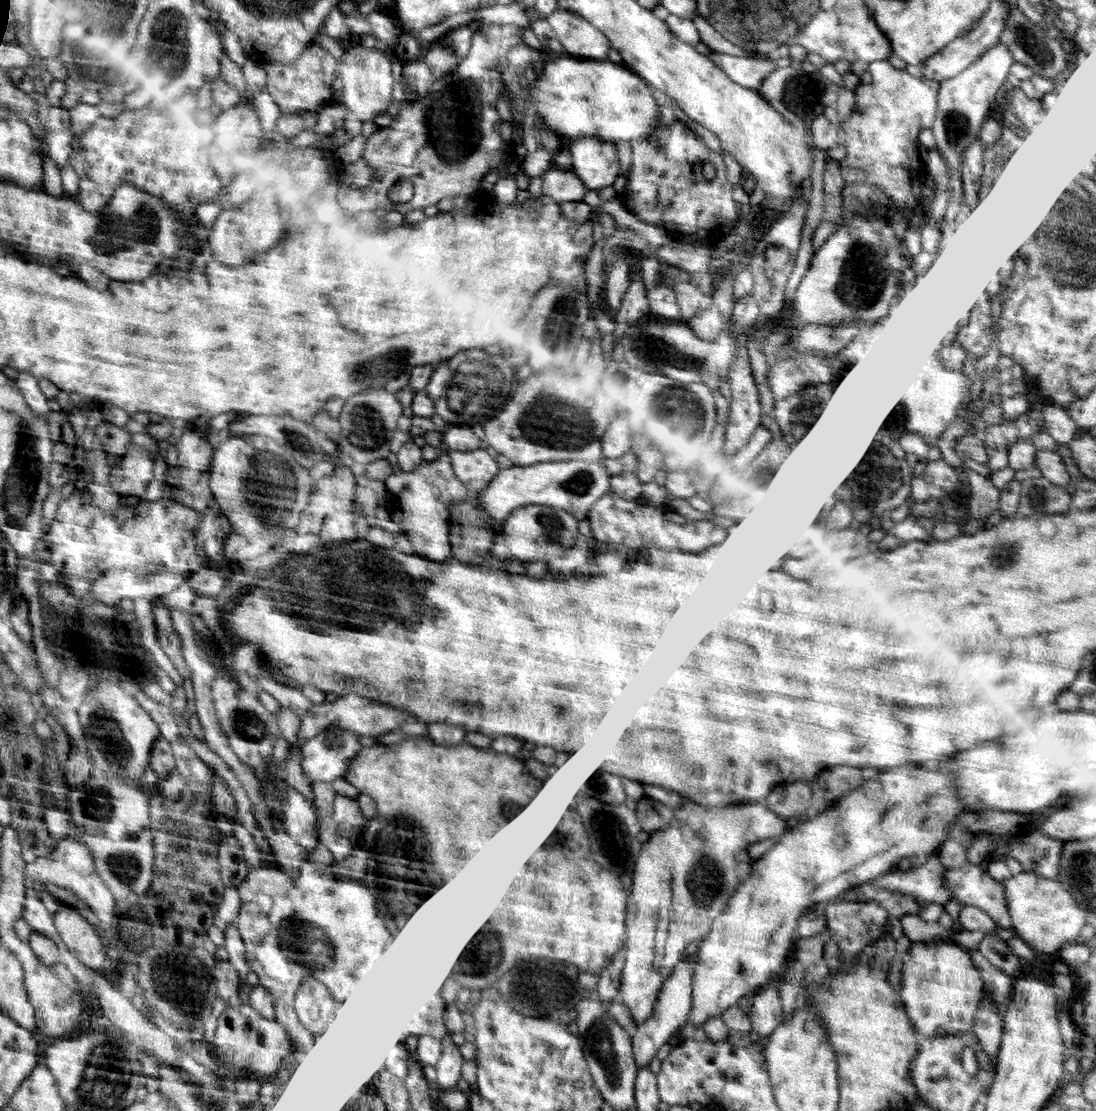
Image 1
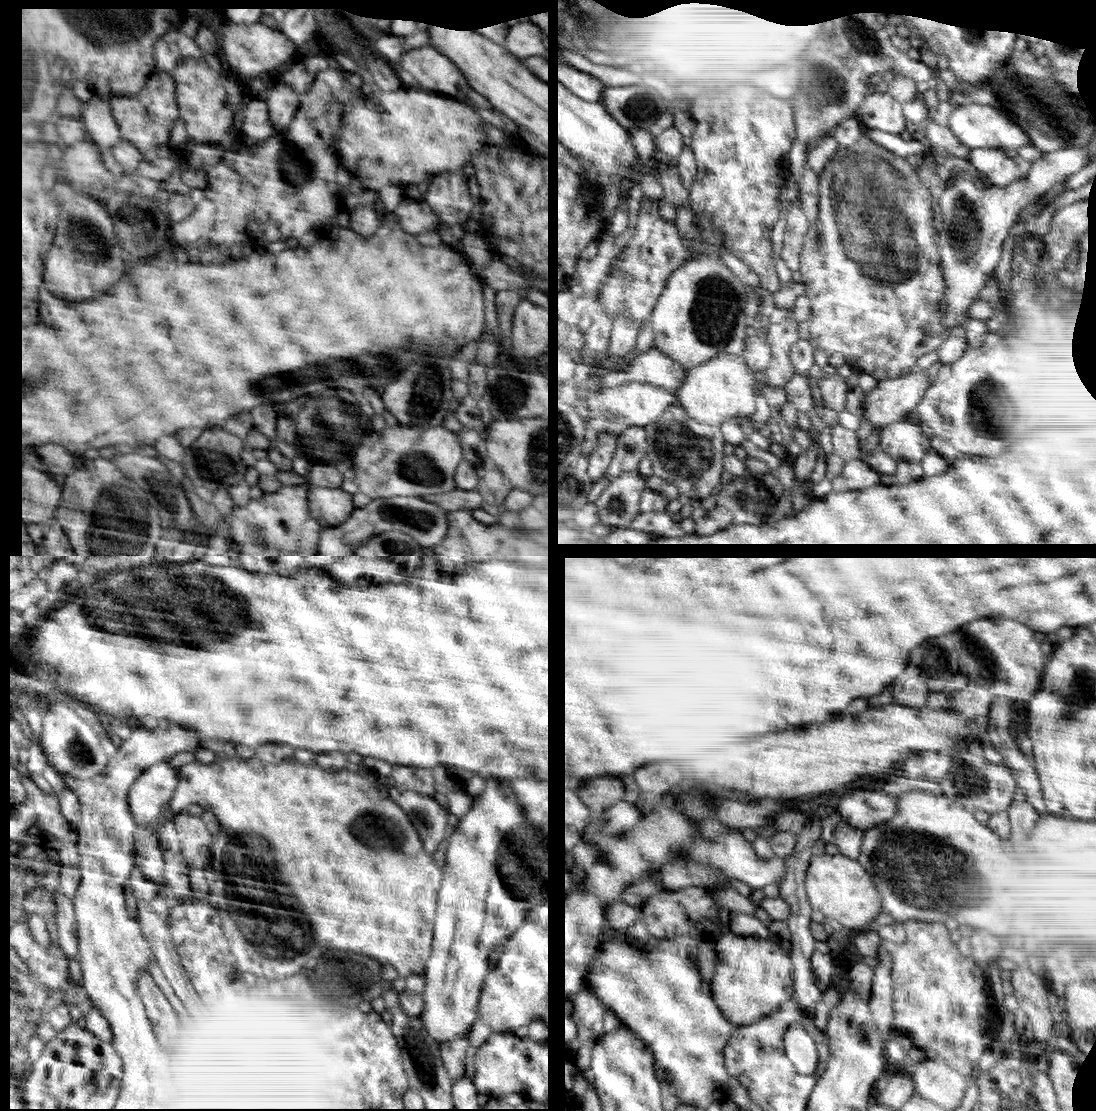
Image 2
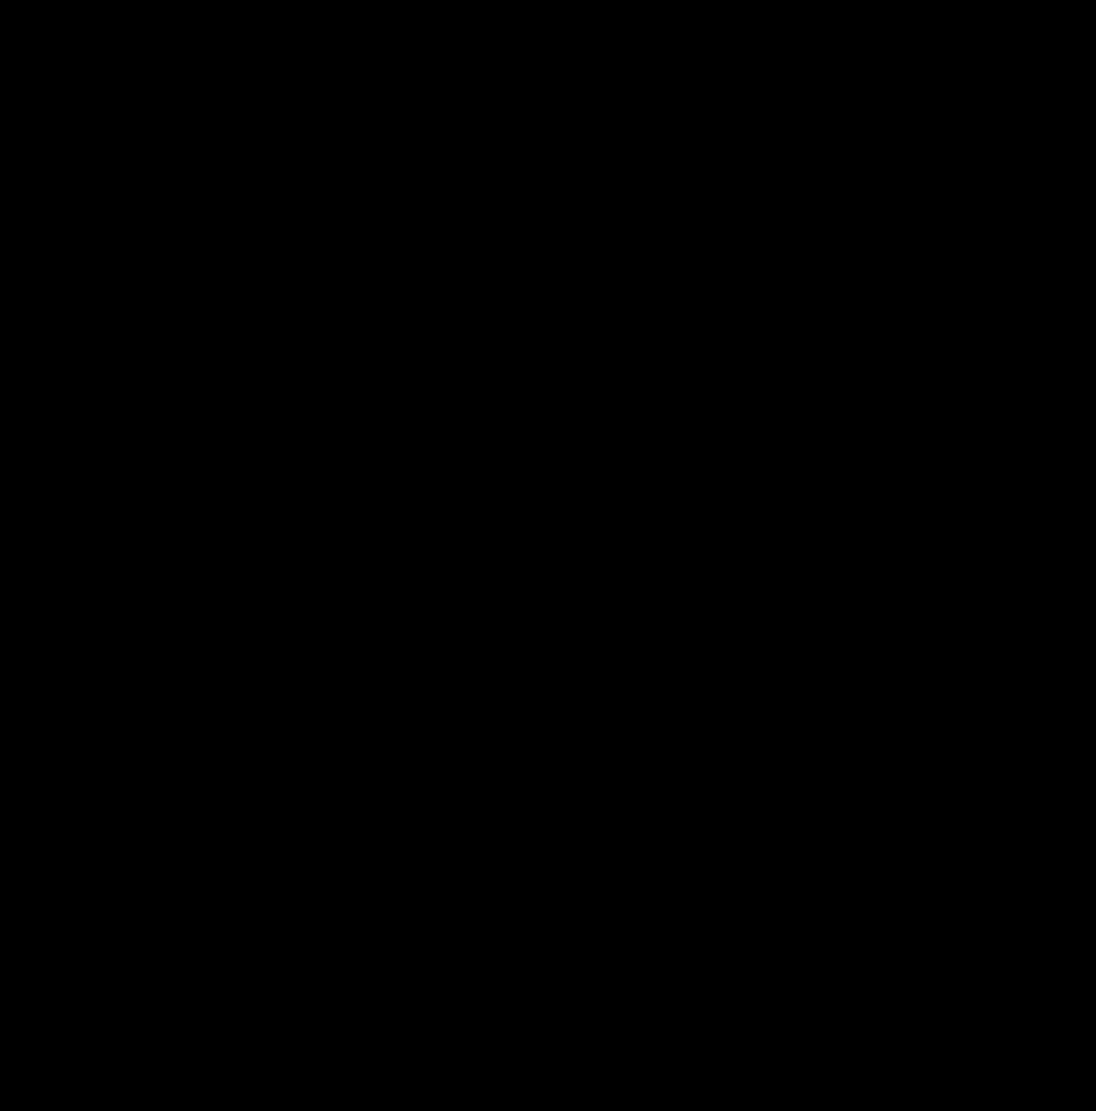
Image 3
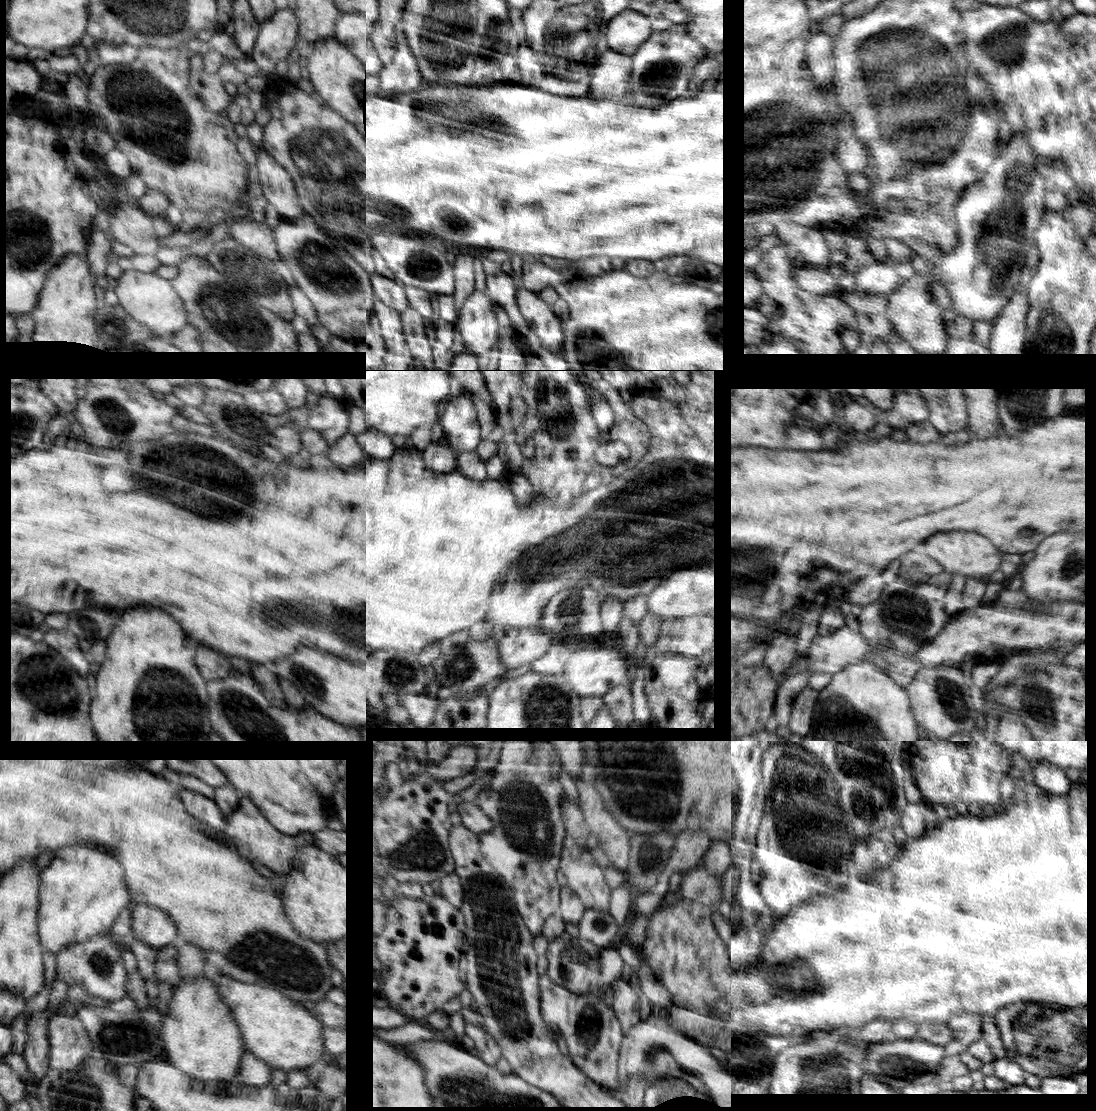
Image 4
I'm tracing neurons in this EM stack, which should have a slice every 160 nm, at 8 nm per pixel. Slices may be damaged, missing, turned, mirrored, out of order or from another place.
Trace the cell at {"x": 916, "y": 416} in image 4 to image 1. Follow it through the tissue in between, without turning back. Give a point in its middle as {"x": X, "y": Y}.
{"x": 1094, "y": 460}

